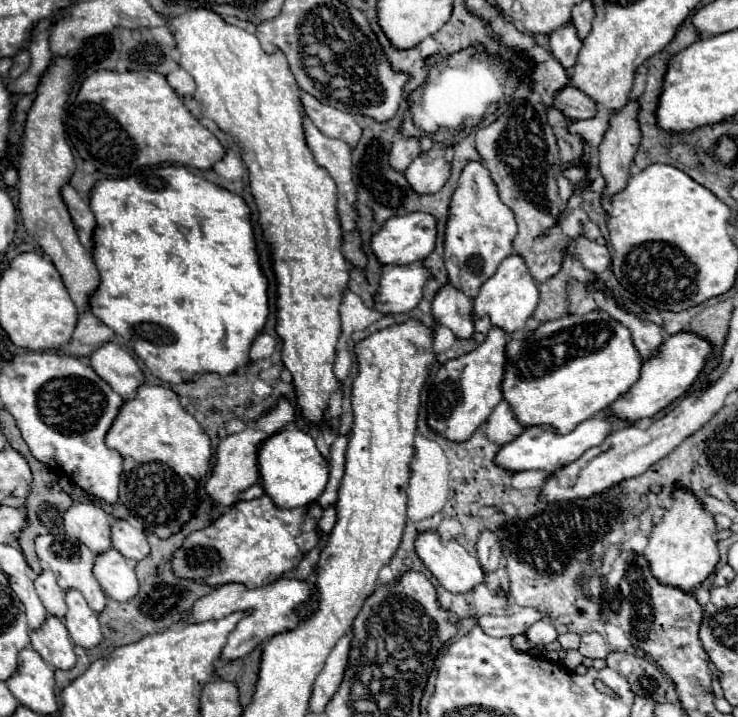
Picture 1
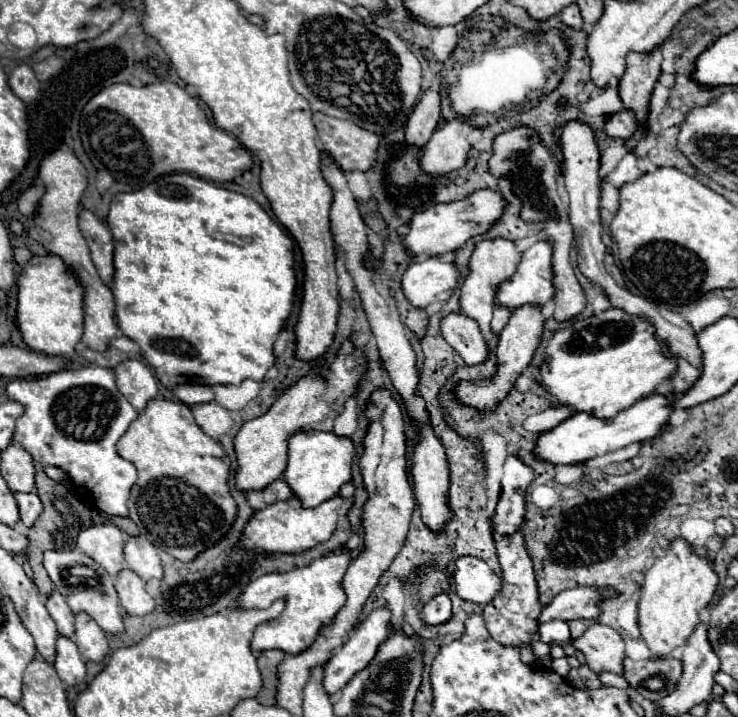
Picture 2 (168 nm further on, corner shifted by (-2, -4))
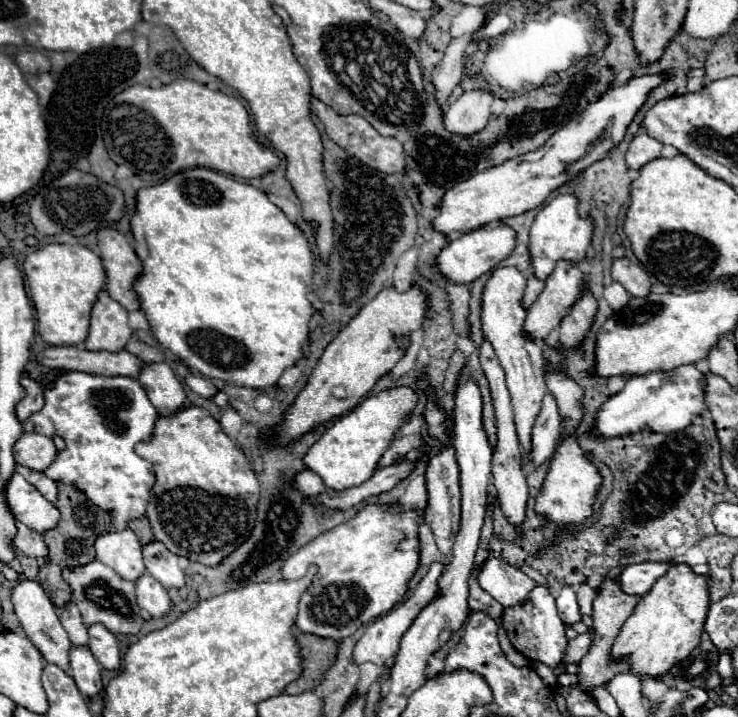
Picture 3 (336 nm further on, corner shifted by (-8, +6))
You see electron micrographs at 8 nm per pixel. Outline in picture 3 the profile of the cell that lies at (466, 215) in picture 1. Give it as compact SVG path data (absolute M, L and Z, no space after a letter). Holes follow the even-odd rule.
M497 266L481 294L481 328L485 338L491 342L507 378L507 388L513 402L515 412L515 426L521 446L529 448L531 438L531 426L535 422L535 416L541 410L541 400L545 396L545 370L543 370L543 350L541 344L529 340L523 332L523 320L525 320L525 308L521 308L519 300L525 290L525 274L517 270L515 266Z

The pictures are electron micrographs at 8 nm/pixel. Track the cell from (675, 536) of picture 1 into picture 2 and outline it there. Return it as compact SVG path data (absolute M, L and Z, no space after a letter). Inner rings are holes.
M673 540L665 556L657 556L645 572L639 598L639 632L653 656L665 656L685 644L699 624L699 612L709 606L717 588L717 574L707 558L693 554L685 540Z

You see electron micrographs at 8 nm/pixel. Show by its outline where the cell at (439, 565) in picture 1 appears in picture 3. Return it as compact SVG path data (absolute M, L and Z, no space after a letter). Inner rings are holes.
M487 558L479 566L477 582L503 606L527 598L529 590L533 588L533 580L529 576L499 558Z

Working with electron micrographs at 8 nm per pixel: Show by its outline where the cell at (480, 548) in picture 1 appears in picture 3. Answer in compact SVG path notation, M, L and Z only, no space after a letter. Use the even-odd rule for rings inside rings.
M547 394L543 398L543 408L531 428L531 444L527 450L527 460L533 468L539 468L541 464L545 464L549 456L555 452L555 442L559 432L561 432L559 410L557 410L555 398Z

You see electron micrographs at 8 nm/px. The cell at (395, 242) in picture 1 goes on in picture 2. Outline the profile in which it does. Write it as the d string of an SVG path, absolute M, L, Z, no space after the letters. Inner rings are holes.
M491 188L475 190L471 196L463 200L441 202L441 206L431 206L413 216L413 220L409 222L409 234L403 236L403 246L415 256L419 254L443 256L447 252L461 248L473 236L489 232L491 226L503 216L505 206L507 206L505 198L497 190L491 190Z

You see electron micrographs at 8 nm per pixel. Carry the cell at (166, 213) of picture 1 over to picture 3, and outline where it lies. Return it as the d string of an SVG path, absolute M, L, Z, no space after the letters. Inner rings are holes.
M189 168L183 172L173 174L169 180L141 188L137 192L137 206L135 214L131 216L131 232L135 236L135 254L139 256L143 264L143 272L135 280L135 292L139 296L141 310L147 316L147 322L151 326L151 332L155 334L157 342L163 348L169 348L179 360L183 360L189 368L197 370L199 374L207 378L219 378L237 386L247 386L247 388L269 388L275 386L279 376L283 374L285 368L293 366L301 356L303 356L303 344L307 342L307 328L309 320L315 314L313 306L307 300L307 294L313 290L313 252L309 248L307 238L303 232L277 208L273 202L269 202L267 194L251 184L237 182L229 176L223 176L211 168Z

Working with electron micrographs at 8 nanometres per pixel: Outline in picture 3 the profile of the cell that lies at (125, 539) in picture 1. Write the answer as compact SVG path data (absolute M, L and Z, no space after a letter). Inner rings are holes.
M151 540L149 544L143 544L143 562L147 572L165 588L181 588L185 584L177 556L169 552L163 542Z

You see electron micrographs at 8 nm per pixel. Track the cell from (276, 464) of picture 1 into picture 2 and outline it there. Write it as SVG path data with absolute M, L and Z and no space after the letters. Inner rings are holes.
M297 432L289 440L289 464L285 480L293 488L295 496L301 498L303 506L319 506L325 500L339 494L339 488L351 480L351 466L355 458L353 440L337 436L333 432Z

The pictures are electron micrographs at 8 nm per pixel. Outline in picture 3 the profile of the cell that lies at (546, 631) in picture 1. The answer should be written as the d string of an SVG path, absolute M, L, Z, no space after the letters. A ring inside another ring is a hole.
M565 586L561 590L561 594L557 596L557 608L559 608L559 616L561 620L571 626L575 622L581 622L581 612L579 612L579 604L575 598L575 592L571 586Z

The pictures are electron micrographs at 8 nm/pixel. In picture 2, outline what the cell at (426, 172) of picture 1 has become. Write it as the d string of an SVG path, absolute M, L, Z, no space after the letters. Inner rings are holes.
M453 118L449 122L445 122L439 130L435 130L435 134L431 136L431 140L423 148L425 158L421 162L425 162L425 170L433 170L433 174L443 174L443 172L461 168L465 164L469 148L471 148L471 144L467 140L467 136L471 134L471 130L473 130L473 126L465 118Z

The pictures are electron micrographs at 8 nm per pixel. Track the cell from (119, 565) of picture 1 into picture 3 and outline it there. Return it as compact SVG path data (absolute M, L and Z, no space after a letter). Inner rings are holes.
M147 572L139 576L139 580L135 580L135 596L137 596L137 604L153 618L165 616L169 612L171 600L167 596L167 590Z

